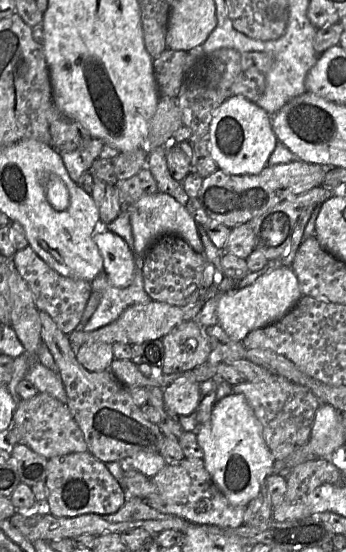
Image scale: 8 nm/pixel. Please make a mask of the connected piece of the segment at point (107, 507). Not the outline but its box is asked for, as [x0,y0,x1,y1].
[42,452,127,517]

